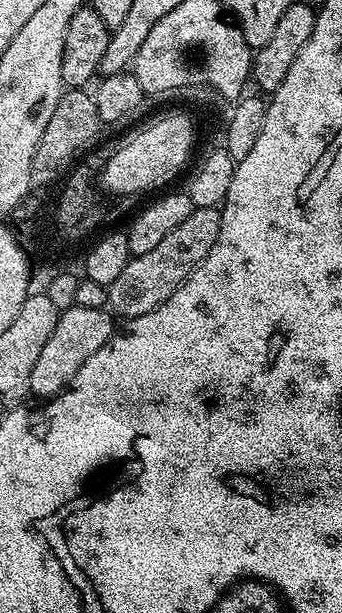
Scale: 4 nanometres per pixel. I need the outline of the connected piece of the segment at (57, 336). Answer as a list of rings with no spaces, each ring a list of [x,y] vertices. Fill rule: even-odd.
[[[74,304],[72,308],[60,312],[57,327],[54,328],[49,342],[45,342],[41,349],[37,363],[29,373],[26,387],[31,388],[33,395],[43,396],[39,398],[58,396],[70,385],[77,370],[81,370],[81,366],[85,366],[85,362],[89,362],[89,358],[93,358],[93,354],[97,354],[97,350],[101,350],[101,346],[105,346],[105,342],[109,342],[116,335],[117,327],[115,328],[114,322],[116,323],[107,308],[89,310],[85,306]]]

